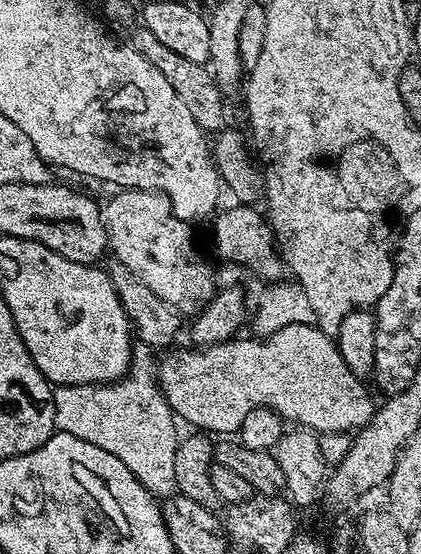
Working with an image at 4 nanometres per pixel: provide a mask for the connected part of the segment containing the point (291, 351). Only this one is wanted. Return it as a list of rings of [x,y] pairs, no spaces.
[[[315,324],[290,325],[264,339],[233,338],[222,344],[209,344],[204,347],[187,346],[177,352],[163,353],[158,371],[160,391],[168,400],[173,413],[181,421],[193,424],[193,429],[232,428],[239,430],[246,414],[252,408],[269,408],[285,421],[293,420],[293,425],[317,434],[326,432],[347,432],[359,430],[372,420],[374,403],[372,396],[364,389],[365,381],[356,376],[342,362],[342,354],[336,349],[335,339],[327,336]]]

